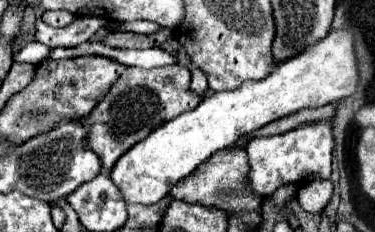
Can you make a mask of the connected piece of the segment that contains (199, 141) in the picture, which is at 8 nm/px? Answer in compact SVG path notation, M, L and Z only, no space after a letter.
M331 28L323 40L305 48L301 56L293 56L293 60L277 64L265 80L245 82L237 90L207 96L195 110L161 124L147 136L145 142L137 142L125 156L121 156L121 160L117 160L109 178L121 190L127 204L159 202L169 194L173 184L187 178L209 156L229 148L245 134L297 110L319 108L347 98L355 90L357 58L353 52L353 36L349 36L345 28Z

